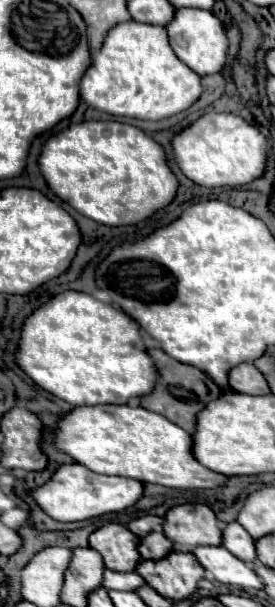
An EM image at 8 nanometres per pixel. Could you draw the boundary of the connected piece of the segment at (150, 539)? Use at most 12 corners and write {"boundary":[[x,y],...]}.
{"boundary":[[148,533],[140,539],[144,559],[162,559],[172,549],[164,533]]}

